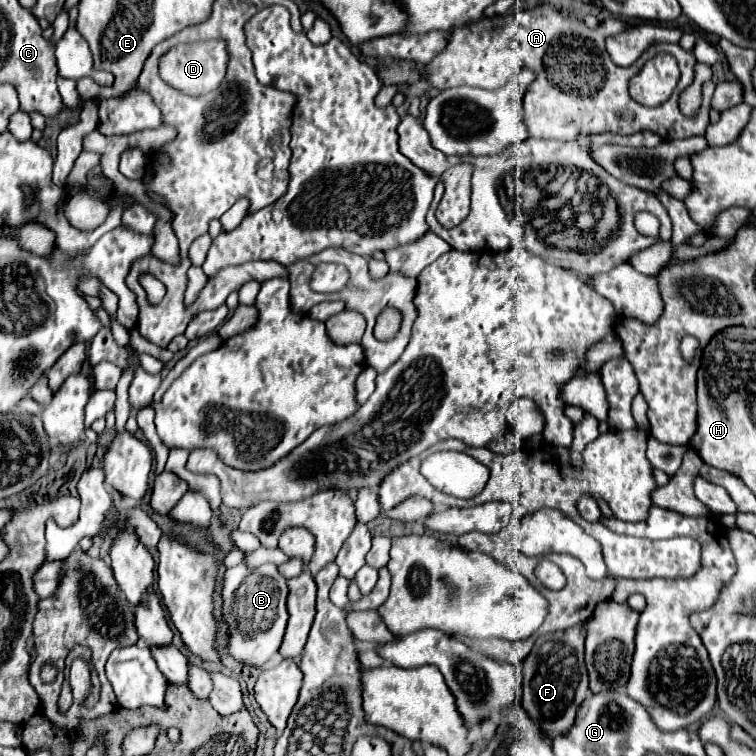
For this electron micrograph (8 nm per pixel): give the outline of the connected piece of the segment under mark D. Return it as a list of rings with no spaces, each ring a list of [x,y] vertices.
[[[222,39],[176,45],[160,57],[160,63],[158,63],[160,77],[168,85],[172,85],[174,89],[178,89],[186,95],[192,95],[192,97],[200,97],[200,95],[206,95],[206,93],[218,89],[218,85],[222,83],[222,79],[226,75],[228,57],[230,55],[228,55],[228,49],[226,49],[226,41],[222,41]]]

